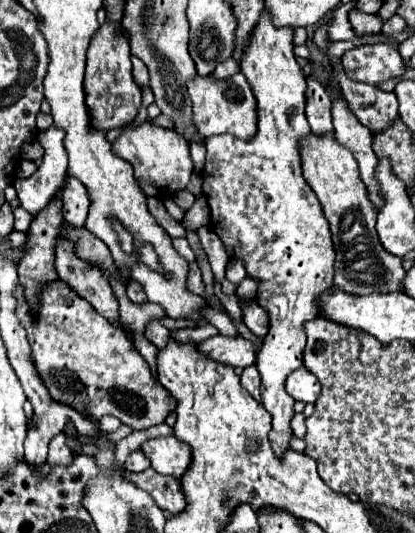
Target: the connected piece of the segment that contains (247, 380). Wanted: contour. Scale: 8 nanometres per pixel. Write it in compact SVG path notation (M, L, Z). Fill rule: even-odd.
M246 366L242 372L242 386L252 394L254 400L260 400L260 374L256 366Z

